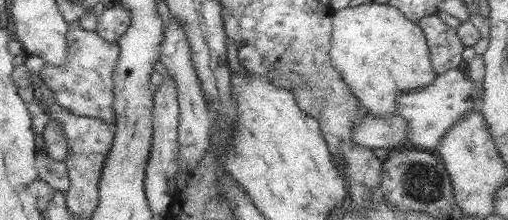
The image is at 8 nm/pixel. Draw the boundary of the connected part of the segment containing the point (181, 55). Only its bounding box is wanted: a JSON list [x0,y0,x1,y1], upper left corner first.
[160,17,213,187]

